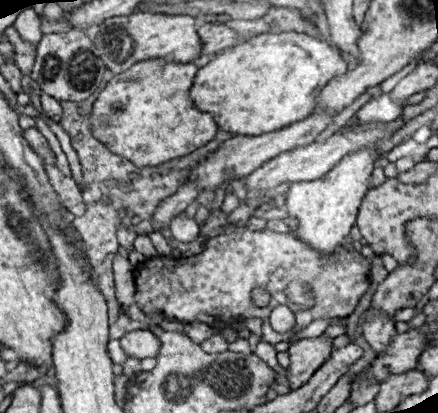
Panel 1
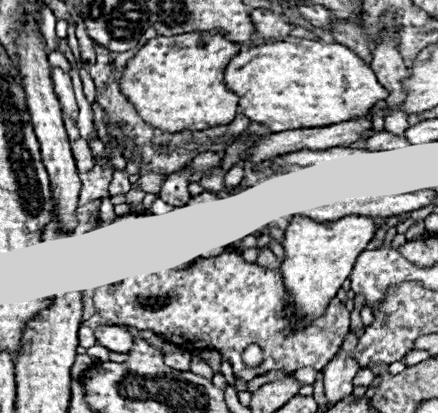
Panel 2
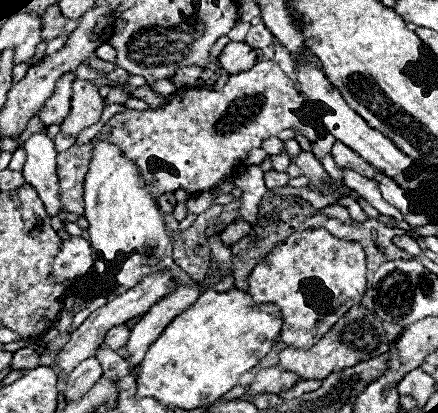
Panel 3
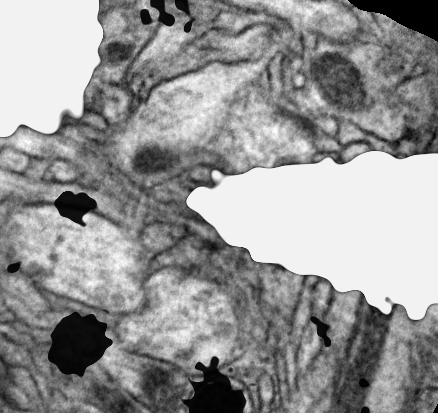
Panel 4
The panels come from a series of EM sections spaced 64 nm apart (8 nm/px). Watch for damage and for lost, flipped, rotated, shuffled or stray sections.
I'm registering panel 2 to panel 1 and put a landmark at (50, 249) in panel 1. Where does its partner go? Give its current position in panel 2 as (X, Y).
(43, 189)

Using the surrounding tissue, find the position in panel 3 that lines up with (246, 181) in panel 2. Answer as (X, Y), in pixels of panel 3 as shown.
(198, 231)

